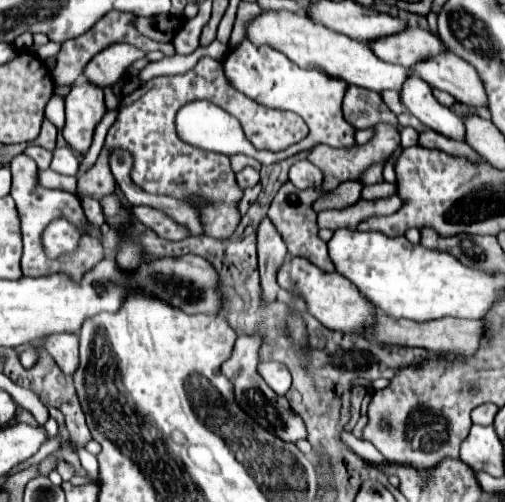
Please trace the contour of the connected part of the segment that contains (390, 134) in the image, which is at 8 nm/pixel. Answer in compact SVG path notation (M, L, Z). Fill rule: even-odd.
M376 126L374 130L376 130L376 136L370 142L362 144L362 146L354 146L354 148L330 148L326 144L316 144L310 150L308 160L312 164L316 164L324 172L324 184L322 184L322 188L326 192L330 188L336 188L338 184L342 184L344 180L358 180L360 178L360 170L366 170L372 164L382 162L384 158L388 158L398 148L398 142L400 142L398 130L390 130L390 126Z

